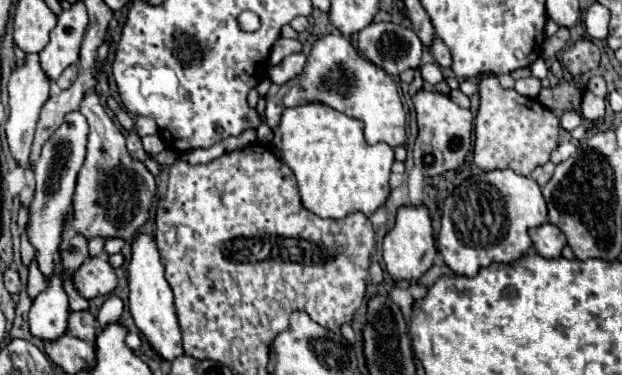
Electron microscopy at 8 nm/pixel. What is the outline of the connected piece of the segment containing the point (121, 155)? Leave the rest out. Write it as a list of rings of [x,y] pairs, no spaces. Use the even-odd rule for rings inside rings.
[[[98,94],[84,96],[80,112],[88,118],[90,136],[86,160],[78,174],[78,186],[74,194],[72,228],[86,240],[100,236],[104,240],[122,238],[126,242],[132,242],[140,228],[148,222],[152,200],[156,194],[154,176],[144,166],[144,162],[128,154],[126,140],[120,128],[106,114],[106,108]]]

